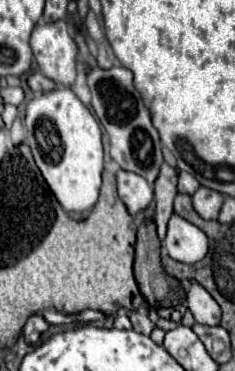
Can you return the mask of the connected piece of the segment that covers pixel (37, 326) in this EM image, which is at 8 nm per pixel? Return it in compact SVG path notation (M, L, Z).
M35 313L35 315L29 317L23 333L31 333L31 337L29 337L31 339L31 347L37 347L37 343L41 341L41 333L45 333L49 327L51 325L39 313Z

